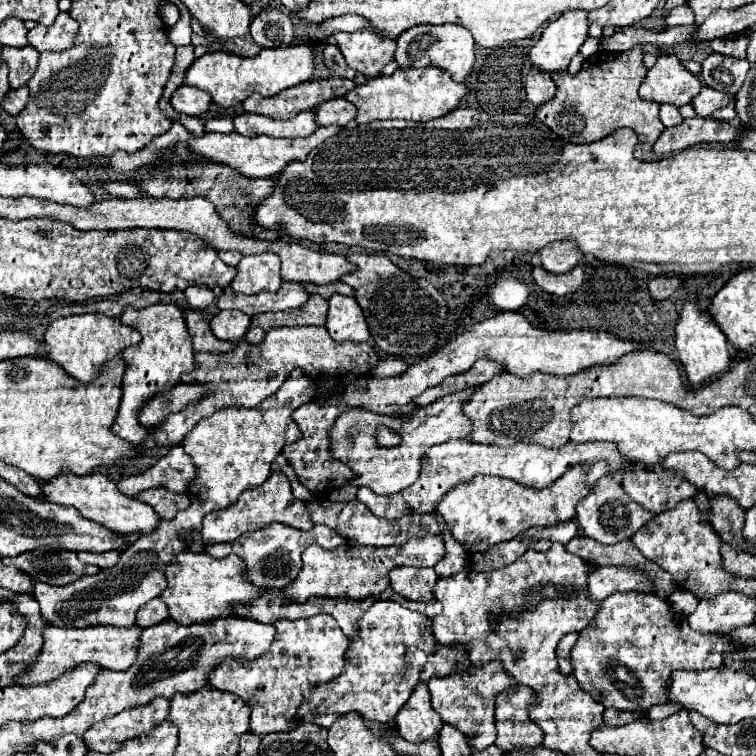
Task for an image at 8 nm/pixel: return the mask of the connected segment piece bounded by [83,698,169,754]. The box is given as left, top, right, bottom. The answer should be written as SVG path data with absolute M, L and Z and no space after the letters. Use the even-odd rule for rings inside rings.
M155 698L153 702L125 710L113 718L93 724L83 740L91 752L115 752L125 740L137 738L141 734L149 734L157 724L161 724L169 714L169 700Z

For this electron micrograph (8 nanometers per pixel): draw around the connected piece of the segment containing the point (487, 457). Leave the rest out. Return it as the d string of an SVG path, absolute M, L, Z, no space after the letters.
M449 440L425 452L421 476L413 486L401 492L395 492L393 496L377 496L371 488L363 486L357 492L357 500L363 502L379 518L399 520L401 516L415 514L415 512L431 514L433 508L437 506L437 500L441 500L441 496L445 496L449 488L455 488L461 482L469 482L477 474L495 474L495 476L515 480L517 484L523 484L527 488L541 490L549 486L553 480L561 478L569 468L577 464L593 464L593 460L605 460L609 464L609 472L607 472L609 478L613 478L621 468L627 468L629 464L633 464L631 460L625 460L621 452L617 452L615 444L609 444L609 442L583 442L583 444L567 442L565 446L557 450L557 448L545 448L541 444L513 444L509 448L501 448L501 446L473 444L469 440Z

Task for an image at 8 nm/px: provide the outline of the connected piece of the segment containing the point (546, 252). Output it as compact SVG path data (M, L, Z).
M557 240L553 244L547 244L543 250L539 250L539 258L541 258L541 266L547 272L551 272L551 274L565 274L565 272L573 270L583 256L575 248L573 242L569 242L569 240L559 242Z

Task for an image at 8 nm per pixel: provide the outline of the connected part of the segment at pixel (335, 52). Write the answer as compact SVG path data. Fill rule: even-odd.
M325 44L325 48L323 48L323 60L325 60L325 66L327 66L331 72L335 72L337 76L349 78L349 80L353 80L355 84L365 84L367 78L365 78L363 74L351 70L351 68L345 64L345 58L341 56L341 52L339 52L339 48L337 48L335 44Z

